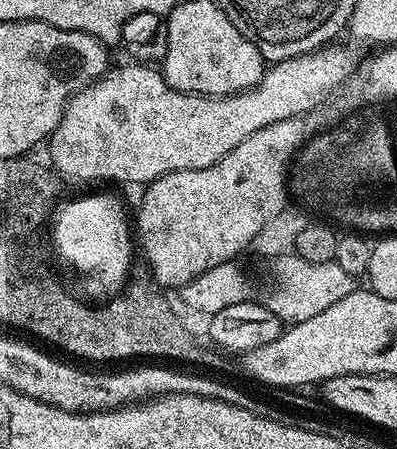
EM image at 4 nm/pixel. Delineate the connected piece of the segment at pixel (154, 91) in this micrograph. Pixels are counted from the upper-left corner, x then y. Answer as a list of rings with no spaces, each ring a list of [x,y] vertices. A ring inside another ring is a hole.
[[[330,43],[312,53],[304,53],[286,61],[278,61],[266,68],[261,83],[254,89],[244,89],[229,97],[204,97],[201,93],[180,93],[172,89],[156,68],[145,63],[128,63],[122,69],[110,68],[105,76],[80,89],[69,98],[57,129],[48,138],[52,168],[62,173],[62,178],[75,175],[132,175],[136,181],[148,183],[171,171],[187,171],[211,167],[223,155],[230,153],[243,139],[255,135],[271,123],[314,112],[313,108],[324,97],[332,98],[335,91],[353,75],[355,60],[338,43]]]

